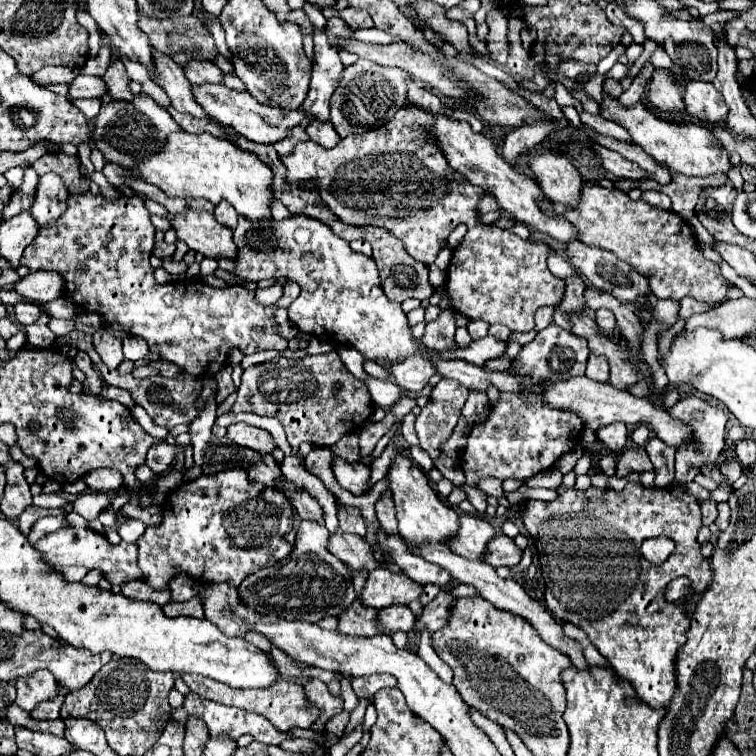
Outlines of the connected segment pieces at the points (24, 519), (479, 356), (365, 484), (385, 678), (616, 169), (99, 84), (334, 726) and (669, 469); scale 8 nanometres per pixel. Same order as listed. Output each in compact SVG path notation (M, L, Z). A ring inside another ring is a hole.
M30 505L26 507L26 511L18 517L18 529L22 535L28 535L32 525L40 519L40 517L46 517L46 515L54 515L54 517L66 517L66 513L62 509L42 509L42 507L36 507L36 505Z
M486 335L480 341L472 341L472 345L468 349L456 349L456 351L446 351L442 353L442 357L462 357L466 361L474 361L478 365L484 365L488 359L496 359L500 357L500 353L506 349L506 343L500 339L494 339L490 335Z
M334 457L332 471L334 471L336 481L354 495L364 495L372 489L370 487L370 467L366 467L360 461L358 463L348 463L340 457Z
M370 675L370 677L356 677L354 681L352 681L352 689L354 689L354 693L362 699L370 699L370 697L374 697L374 693L376 691L380 691L380 689L384 689L384 687L396 687L398 685L398 681L394 679L394 677L390 677L390 675Z
M594 141L590 143L590 149L592 149L598 157L602 157L604 169L610 171L612 175L620 177L620 179L640 179L640 177L648 177L648 173L644 173L636 163L626 161L620 153L616 153L616 151L612 151L612 149L606 149L606 147L602 147L602 145L594 143Z
M78 75L72 85L70 85L70 97L76 99L92 99L92 97L102 97L108 91L106 83L102 81L102 77L96 75Z
M342 711L342 713L338 713L338 717L334 717L334 719L330 719L328 721L328 725L326 725L326 731L330 731L330 733L334 733L336 737L342 737L342 733L344 733L344 727L346 727L346 723L348 723L348 711Z
M656 435L648 439L646 451L653 465L656 465L654 484L658 488L669 486L674 479L674 453L676 449L660 441Z

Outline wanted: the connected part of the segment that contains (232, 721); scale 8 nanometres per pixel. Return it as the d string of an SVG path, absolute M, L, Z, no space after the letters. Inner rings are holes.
M192 691L184 697L184 705L182 707L170 711L170 721L176 721L180 725L186 725L190 717L200 717L206 723L212 739L232 739L232 741L236 741L240 735L250 733L256 741L262 741L262 743L268 743L268 745L280 745L280 741L290 737L288 733L276 731L274 725L270 725L270 721L266 717L258 715L258 713L244 711L244 709L238 709L238 707L226 707L222 703L214 703L214 701L202 699L196 693L192 693Z

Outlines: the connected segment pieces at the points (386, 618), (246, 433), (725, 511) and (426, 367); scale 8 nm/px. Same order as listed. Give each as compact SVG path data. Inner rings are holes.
M390 605L390 607L382 609L378 615L378 621L382 621L382 625L386 625L388 635L396 629L402 629L402 631L414 629L414 619L416 617L408 609L408 605Z
M248 423L230 425L228 427L228 439L234 441L236 445L250 447L250 449L260 451L260 453L272 453L276 449L274 437L266 429L260 429L260 427L248 425Z
M718 503L718 519L716 519L716 525L720 527L720 531L724 531L730 523L730 509L728 509L728 503Z
M410 357L410 361L400 361L390 369L390 381L414 393L422 391L432 375L434 369L430 369L430 361L422 361L422 357Z

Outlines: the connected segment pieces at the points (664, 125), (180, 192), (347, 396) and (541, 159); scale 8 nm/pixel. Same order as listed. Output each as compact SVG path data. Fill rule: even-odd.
M604 95L604 103L600 105L602 117L616 121L628 129L632 135L632 141L644 147L644 151L654 157L658 163L664 163L674 173L684 173L690 177L708 177L716 173L728 173L734 165L730 163L728 149L714 137L714 133L708 127L688 123L688 125L676 125L670 121L664 121L650 113L642 103L636 103L634 107L622 107L614 97Z
M172 133L162 151L140 163L136 171L146 183L160 187L168 197L182 197L186 201L206 199L214 205L218 205L220 201L228 201L238 215L244 215L252 223L272 219L272 169L254 153L242 151L236 143L228 139L218 139L208 133Z
M330 351L306 355L302 359L278 357L248 367L242 375L238 399L230 411L276 417L286 429L292 451L298 453L298 447L304 441L314 447L332 447L344 435L360 433L374 413L374 403L366 383L348 371L338 351ZM336 383L342 385L340 391L334 391Z
M542 153L530 159L530 169L542 187L542 191L560 205L576 207L582 195L582 175L578 169L562 155L556 153Z

